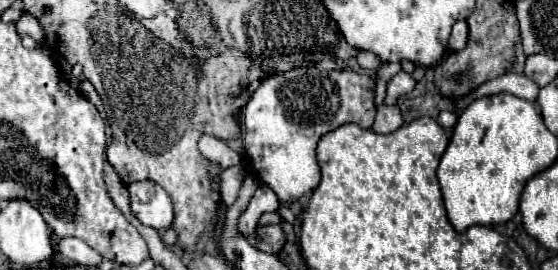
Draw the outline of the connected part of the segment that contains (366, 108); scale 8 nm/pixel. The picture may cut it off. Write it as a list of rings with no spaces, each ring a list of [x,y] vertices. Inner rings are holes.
[[[310,66],[276,72],[260,82],[242,112],[244,146],[252,162],[252,174],[268,184],[280,202],[290,204],[318,186],[316,144],[326,132],[350,122],[372,128],[376,118],[374,78],[348,68],[328,72]]]

